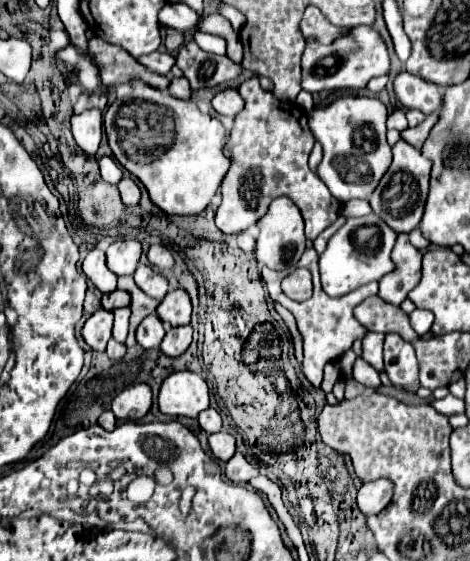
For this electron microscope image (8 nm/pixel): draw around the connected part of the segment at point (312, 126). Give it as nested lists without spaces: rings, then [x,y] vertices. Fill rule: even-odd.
[[[341,96],[309,114],[309,130],[323,148],[319,178],[327,184],[327,188],[339,202],[347,202],[351,198],[369,198],[381,176],[387,172],[391,164],[391,148],[385,140],[385,120],[387,108],[381,100],[373,96]],[[363,124],[369,124],[375,132],[375,146],[369,148],[369,152],[353,148],[355,130]]]

